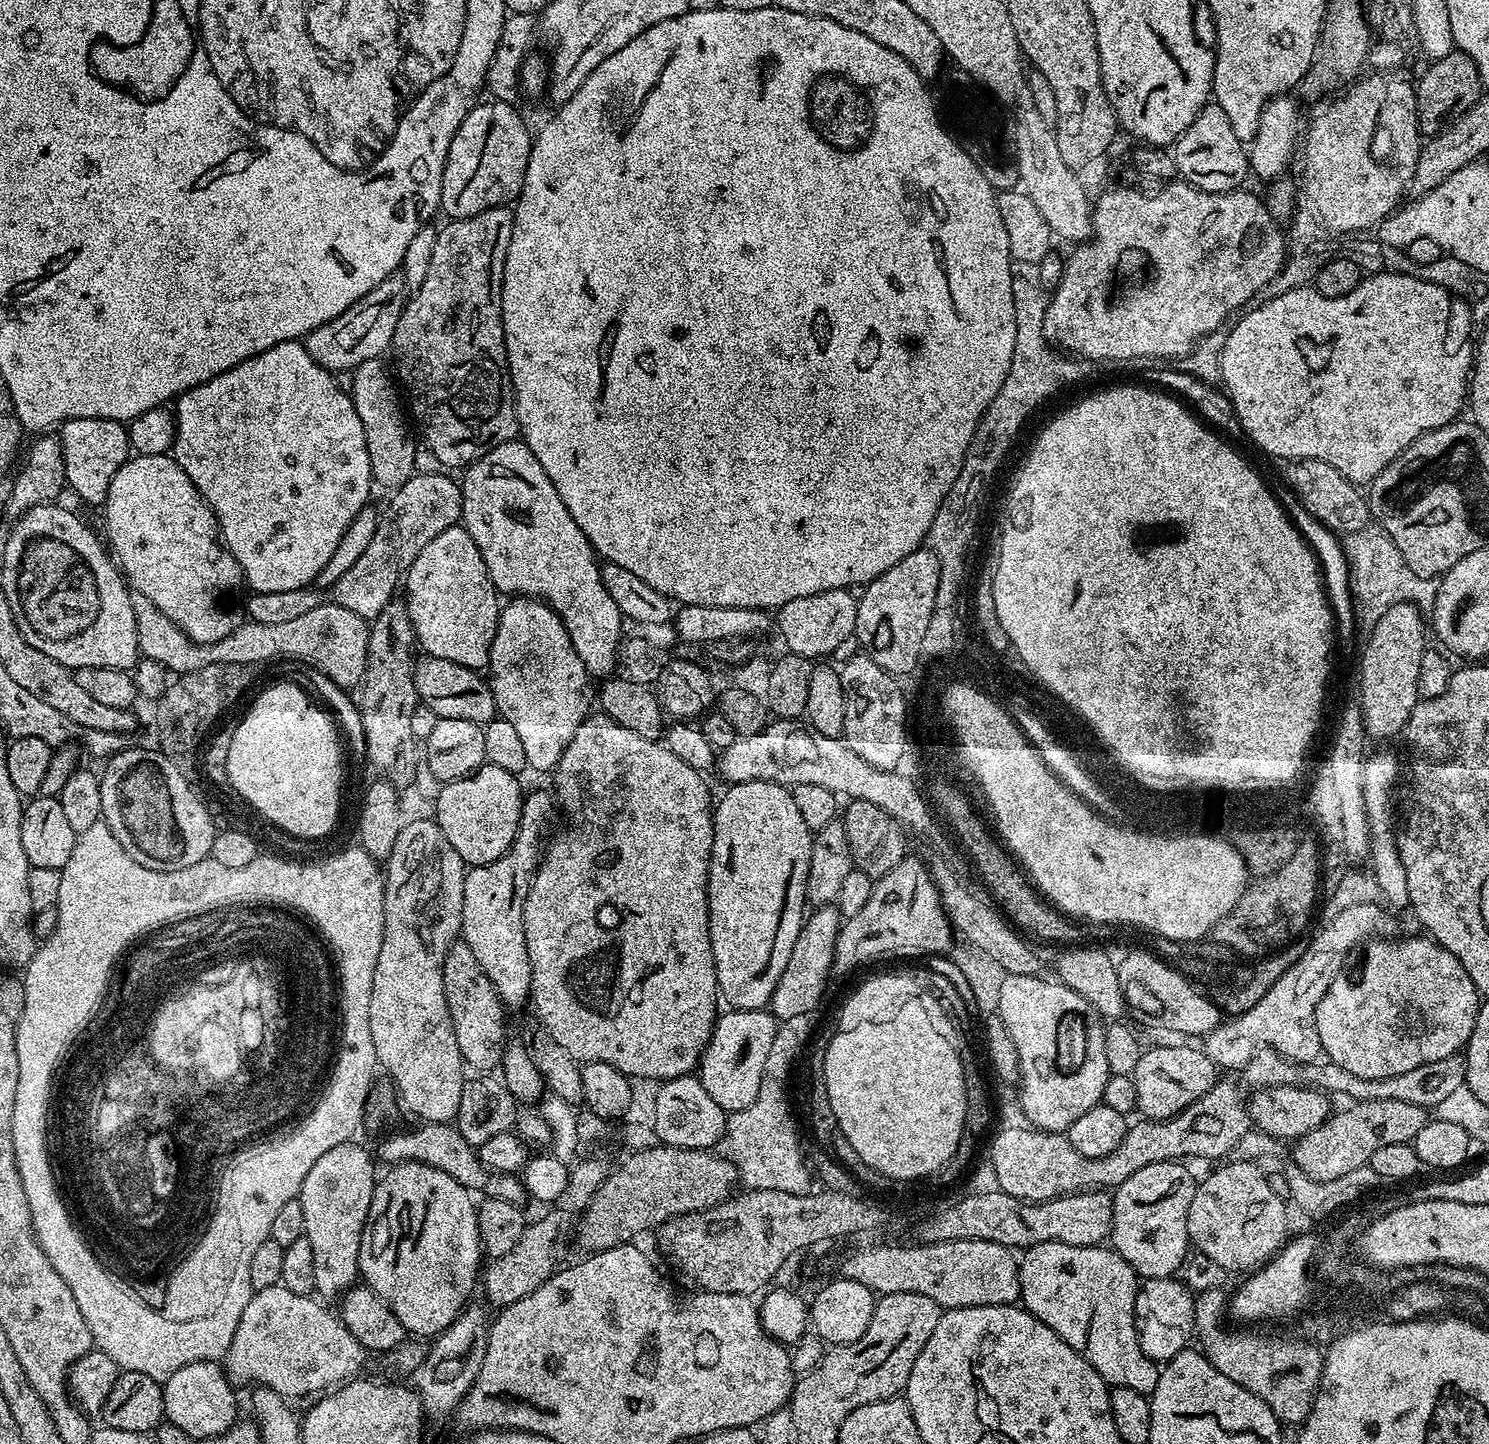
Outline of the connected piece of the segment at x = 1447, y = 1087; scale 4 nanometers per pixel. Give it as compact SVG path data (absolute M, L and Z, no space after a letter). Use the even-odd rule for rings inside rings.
M1260 1048L1250 1058L1250 1062L1242 1069L1242 1076L1253 1089L1273 1088L1274 1086L1300 1086L1302 1088L1318 1088L1325 1094L1337 1092L1340 1096L1349 1096L1349 1101L1373 1100L1383 1102L1386 1098L1394 1098L1398 1102L1414 1102L1426 1110L1435 1110L1440 1102L1458 1087L1466 1084L1466 1062L1463 1055L1457 1054L1438 1058L1438 1062L1426 1062L1426 1066L1418 1066L1414 1070L1406 1070L1406 1074L1398 1074L1390 1078L1358 1078L1358 1074L1350 1074L1350 1070L1342 1070L1342 1066L1331 1062L1299 1064L1279 1056L1273 1048Z

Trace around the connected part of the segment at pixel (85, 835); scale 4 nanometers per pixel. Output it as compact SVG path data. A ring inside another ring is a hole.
M103 819L94 822L94 826L90 826L86 830L78 833L76 841L74 842L74 851L70 853L70 859L67 860L66 866L60 869L61 872L61 886L58 891L58 898L56 902L56 909L58 910L58 922L54 926L54 930L49 934L48 939L43 941L37 947L35 954L32 956L32 961L23 969L24 976L22 975L22 983L24 985L24 1009L20 1015L20 1019L16 1021L16 1049L18 1050L18 1090L14 1094L14 1118L12 1119L12 1137L14 1138L14 1154L16 1155L16 1165L18 1172L22 1178L22 1186L26 1194L26 1202L30 1206L32 1214L32 1229L36 1231L36 1241L42 1246L42 1250L46 1254L46 1258L50 1258L50 1262L54 1266L54 1270L58 1270L58 1274L62 1274L62 1280L66 1282L66 1286L70 1286L70 1294L74 1294L74 1302L78 1302L78 1308L82 1310L82 1316L86 1318L86 1324L90 1326L90 1334L92 1335L93 1345L99 1351L110 1354L110 1358L114 1358L114 1362L126 1372L137 1372L138 1374L146 1374L150 1378L159 1380L161 1382L169 1380L170 1377L178 1370L182 1370L182 1366L193 1364L194 1362L202 1362L203 1360L214 1360L217 1362L223 1361L228 1355L230 1350L230 1342L234 1342L234 1330L238 1330L238 1322L242 1318L242 1310L246 1310L246 1302L250 1302L252 1297L252 1287L250 1286L250 1262L254 1258L258 1246L262 1246L262 1242L266 1242L270 1238L270 1226L274 1226L274 1217L277 1216L278 1210L282 1210L282 1206L286 1206L286 1202L297 1199L300 1195L300 1187L302 1182L306 1182L306 1174L310 1174L310 1170L314 1166L314 1162L318 1162L318 1158L322 1158L322 1154L326 1154L326 1150L334 1150L334 1146L342 1146L347 1140L353 1139L357 1134L356 1131L362 1128L362 1121L364 1120L364 1104L367 1102L368 1091L372 1088L372 1083L378 1076L378 1065L376 1062L376 1051L374 1050L374 1038L370 1038L370 990L374 986L374 966L378 966L378 950L382 950L382 934L384 933L384 872L381 865L376 861L366 849L359 846L348 848L345 852L340 852L337 856L332 856L329 860L324 860L321 864L295 864L292 860L283 860L280 856L264 856L258 854L254 858L254 862L248 863L246 866L222 866L222 862L213 860L211 858L203 860L202 862L194 862L194 866L186 866L182 870L170 870L163 872L162 870L150 870L146 866L142 866L142 862L134 862L134 858L130 858L130 854L126 854L126 850L122 850L122 842L118 842L118 838L114 838L114 834L110 834L110 826L104 824ZM248 900L278 900L278 902L290 902L296 906L302 906L306 912L310 912L328 932L328 936L332 938L338 956L340 956L340 964L342 964L342 976L344 976L344 1014L346 1014L346 1050L342 1054L342 1062L338 1064L336 1076L334 1076L334 1084L328 1090L328 1094L324 1096L322 1104L318 1106L318 1110L312 1114L312 1118L306 1122L304 1130L298 1132L292 1140L288 1140L286 1144L282 1144L280 1148L274 1148L270 1152L264 1152L262 1156L254 1156L254 1158L244 1158L240 1160L228 1174L222 1186L222 1202L216 1214L216 1220L208 1232L208 1236L204 1238L204 1242L200 1244L198 1252L194 1252L190 1256L190 1260L176 1272L174 1280L172 1280L172 1288L170 1288L170 1296L168 1296L168 1310L166 1316L160 1314L152 1314L138 1298L136 1294L118 1278L106 1274L96 1260L88 1254L88 1250L82 1246L82 1242L78 1240L78 1236L74 1234L74 1230L70 1228L64 1210L56 1198L54 1186L52 1186L52 1178L46 1166L46 1158L44 1158L44 1144L42 1144L42 1132L44 1132L44 1102L46 1102L46 1092L48 1092L48 1078L50 1078L50 1068L56 1062L58 1054L62 1052L62 1048L66 1046L66 1042L70 1040L70 1036L76 1032L74 1026L80 1026L86 1016L96 1008L104 982L106 982L106 970L112 962L112 956L124 946L124 942L128 938L132 938L136 932L140 932L142 928L150 928L154 924L160 924L162 920L170 920L174 916L182 916L182 914L192 914L192 912L200 912L206 910L208 906L222 906L222 904L230 904L230 902L248 902ZM174 1306L180 1308L178 1318L174 1318Z

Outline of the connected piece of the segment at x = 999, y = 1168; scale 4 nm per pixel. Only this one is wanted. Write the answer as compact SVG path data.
M1224 1079L1169 1120L1145 1118L1138 1120L1137 1124L1133 1123L1129 1127L1122 1142L1102 1158L1086 1158L1078 1154L1078 1150L1074 1150L1067 1135L1059 1132L1041 1132L1040 1129L1031 1126L1004 1128L992 1140L992 1172L996 1175L995 1187L1014 1198L1029 1202L1054 1200L1058 1196L1071 1196L1073 1192L1085 1190L1114 1190L1122 1182L1126 1182L1130 1174L1135 1174L1137 1170L1142 1170L1142 1166L1150 1166L1154 1162L1167 1160L1180 1162L1188 1158L1184 1156L1197 1156L1200 1160L1216 1160L1212 1162L1223 1161L1227 1157L1224 1156L1227 1152L1235 1153L1239 1149L1241 1138L1250 1130L1245 1093L1240 1093L1230 1081Z

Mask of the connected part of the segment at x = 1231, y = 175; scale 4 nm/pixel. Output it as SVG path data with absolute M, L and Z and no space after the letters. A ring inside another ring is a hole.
M1215 102L1205 104L1198 118L1186 126L1183 134L1176 139L1174 155L1177 173L1187 183L1207 192L1235 192L1243 185L1240 183L1250 176L1249 153L1245 141L1234 134L1230 118L1226 118L1222 106Z

